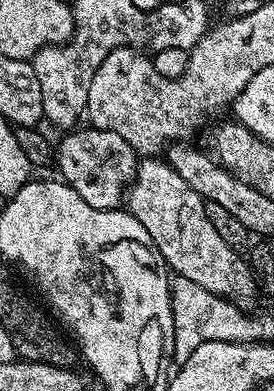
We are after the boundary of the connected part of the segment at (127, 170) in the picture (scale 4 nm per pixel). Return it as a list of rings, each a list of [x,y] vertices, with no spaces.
[[[90,125],[84,131],[71,129],[63,140],[58,141],[54,162],[58,165],[62,182],[73,188],[93,209],[116,210],[124,202],[127,188],[135,177],[137,156],[134,149],[118,133],[109,133]]]

